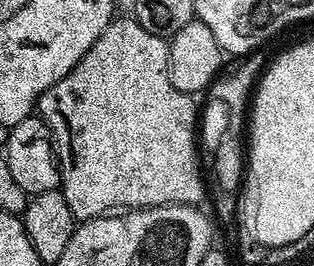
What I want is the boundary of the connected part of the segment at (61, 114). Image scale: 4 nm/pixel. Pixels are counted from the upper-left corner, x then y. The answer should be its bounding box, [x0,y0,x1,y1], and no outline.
[37,19,203,219]

